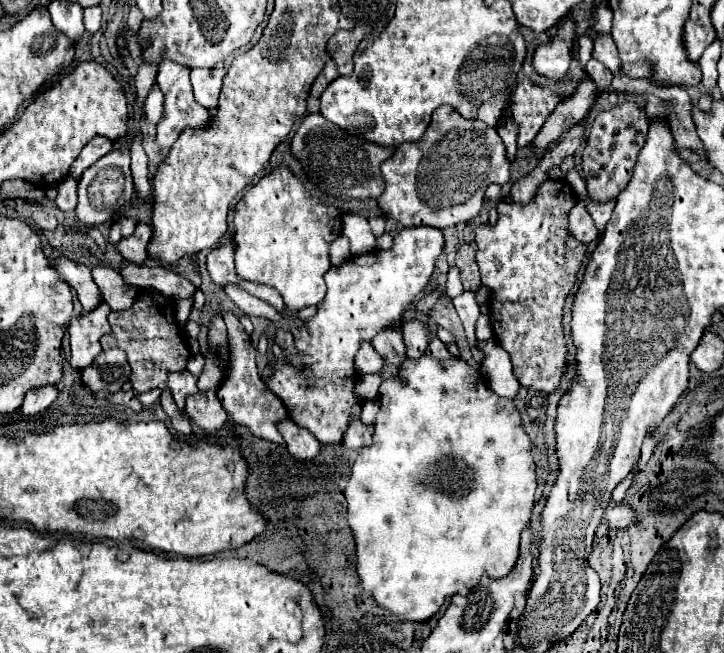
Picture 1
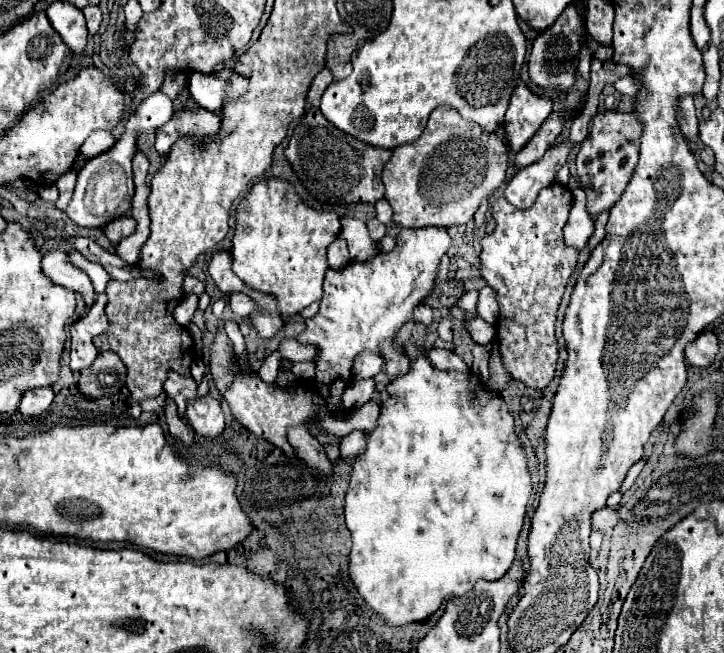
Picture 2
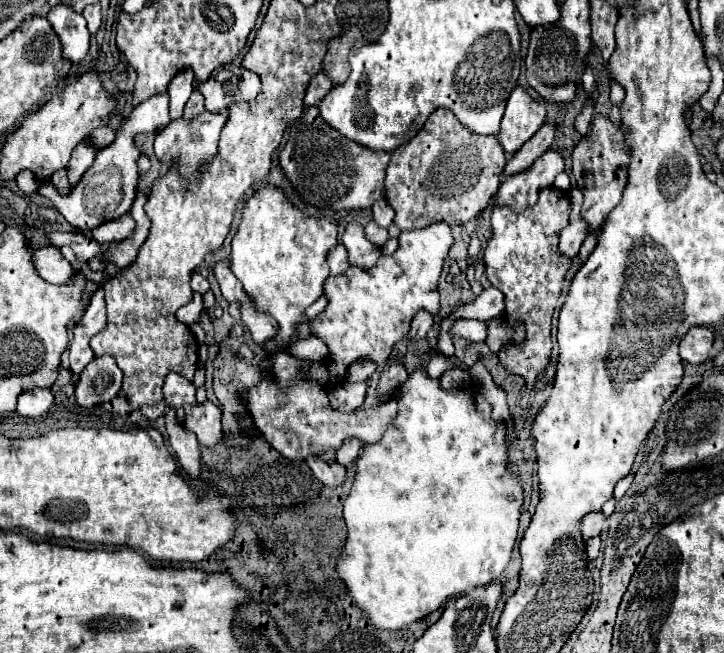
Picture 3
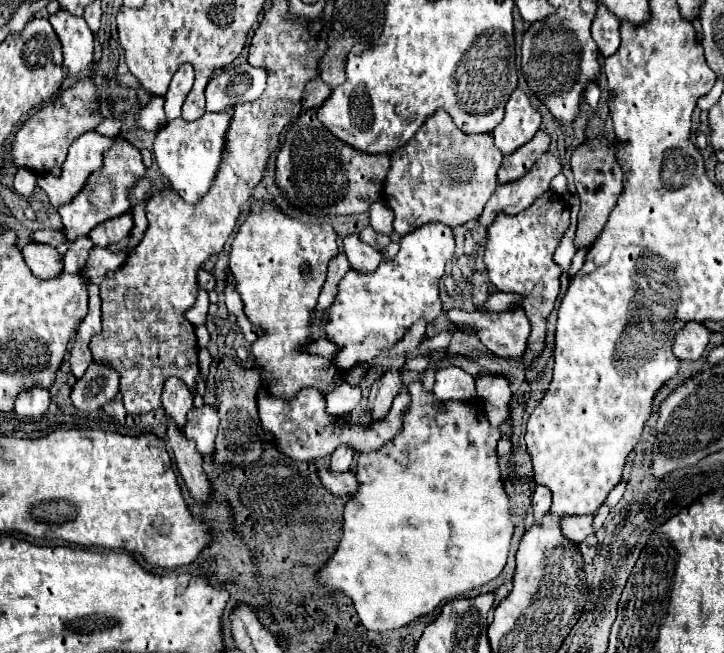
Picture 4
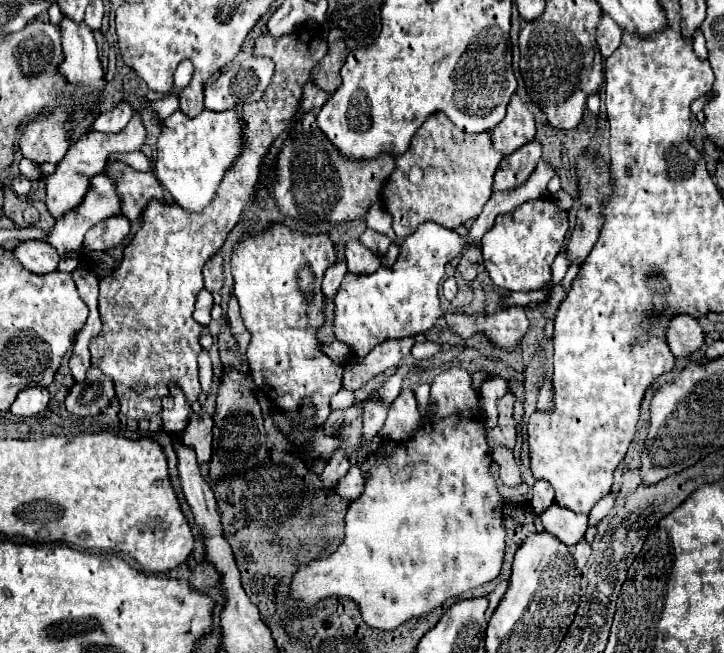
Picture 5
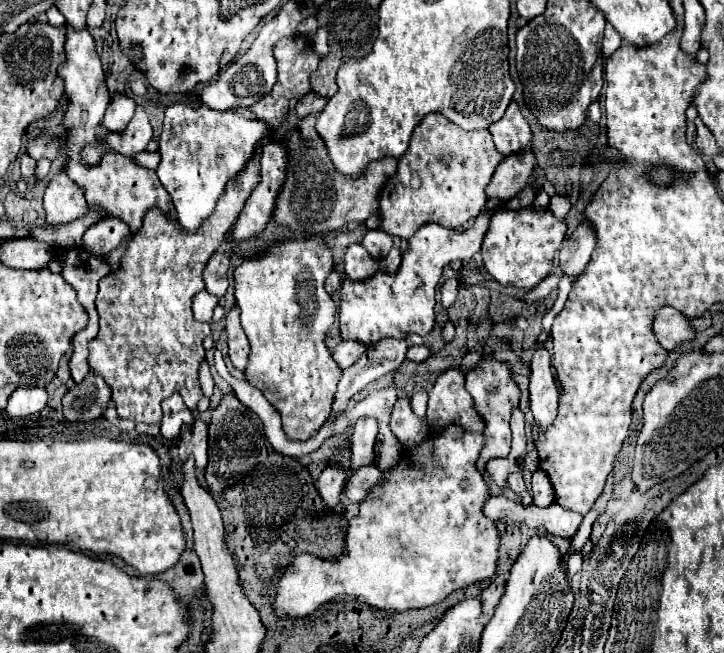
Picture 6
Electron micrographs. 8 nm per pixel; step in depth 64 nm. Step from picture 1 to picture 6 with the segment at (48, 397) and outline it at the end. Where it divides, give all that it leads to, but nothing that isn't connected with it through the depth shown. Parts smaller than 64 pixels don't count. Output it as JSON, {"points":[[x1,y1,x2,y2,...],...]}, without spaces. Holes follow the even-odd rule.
{"points":[[16,388,8,398,6,414,8,416,30,416,40,412,46,406,46,390,44,388]]}

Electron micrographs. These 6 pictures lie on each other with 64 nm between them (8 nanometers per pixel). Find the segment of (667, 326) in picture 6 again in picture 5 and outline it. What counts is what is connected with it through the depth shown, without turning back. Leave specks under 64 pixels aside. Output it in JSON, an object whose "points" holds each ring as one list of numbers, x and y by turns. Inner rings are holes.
{"points":[[676,314,668,320,668,330,666,330,666,342,668,348,676,358,690,356,694,350,698,350,704,342,704,332,696,318,688,314]]}

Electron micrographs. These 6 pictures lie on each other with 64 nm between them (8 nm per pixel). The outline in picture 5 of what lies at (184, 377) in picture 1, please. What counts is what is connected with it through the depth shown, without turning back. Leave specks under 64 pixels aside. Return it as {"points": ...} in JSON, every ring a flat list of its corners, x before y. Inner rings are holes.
{"points":[[170,386,170,394,162,400,162,430,170,436,180,434,188,424,190,412,192,408,188,406,184,394,176,386]]}

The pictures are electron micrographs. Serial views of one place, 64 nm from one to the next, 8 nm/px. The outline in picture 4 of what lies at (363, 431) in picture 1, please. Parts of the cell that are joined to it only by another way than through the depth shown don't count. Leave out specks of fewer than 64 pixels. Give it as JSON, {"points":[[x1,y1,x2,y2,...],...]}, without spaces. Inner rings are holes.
{"points":[[350,446,336,448,336,452,330,458,332,472,348,472,350,464,352,464,352,458,354,458,354,450]]}

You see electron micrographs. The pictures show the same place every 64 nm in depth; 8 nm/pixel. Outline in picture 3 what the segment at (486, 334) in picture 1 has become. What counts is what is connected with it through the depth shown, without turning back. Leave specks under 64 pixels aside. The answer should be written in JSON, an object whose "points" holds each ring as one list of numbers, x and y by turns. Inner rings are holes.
{"points":[[460,319,453,324,449,333,451,337,458,335,472,342,482,342,486,338,486,326,480,320]]}

